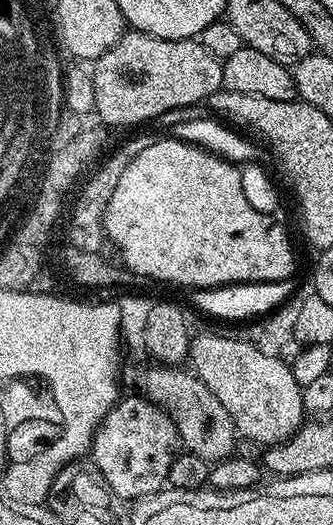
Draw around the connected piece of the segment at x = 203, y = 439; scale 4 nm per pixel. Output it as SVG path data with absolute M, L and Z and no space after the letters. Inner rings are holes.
M151 364L141 374L140 391L159 405L172 418L182 447L210 464L216 464L234 453L237 433L231 416L202 379L188 369L164 364Z

